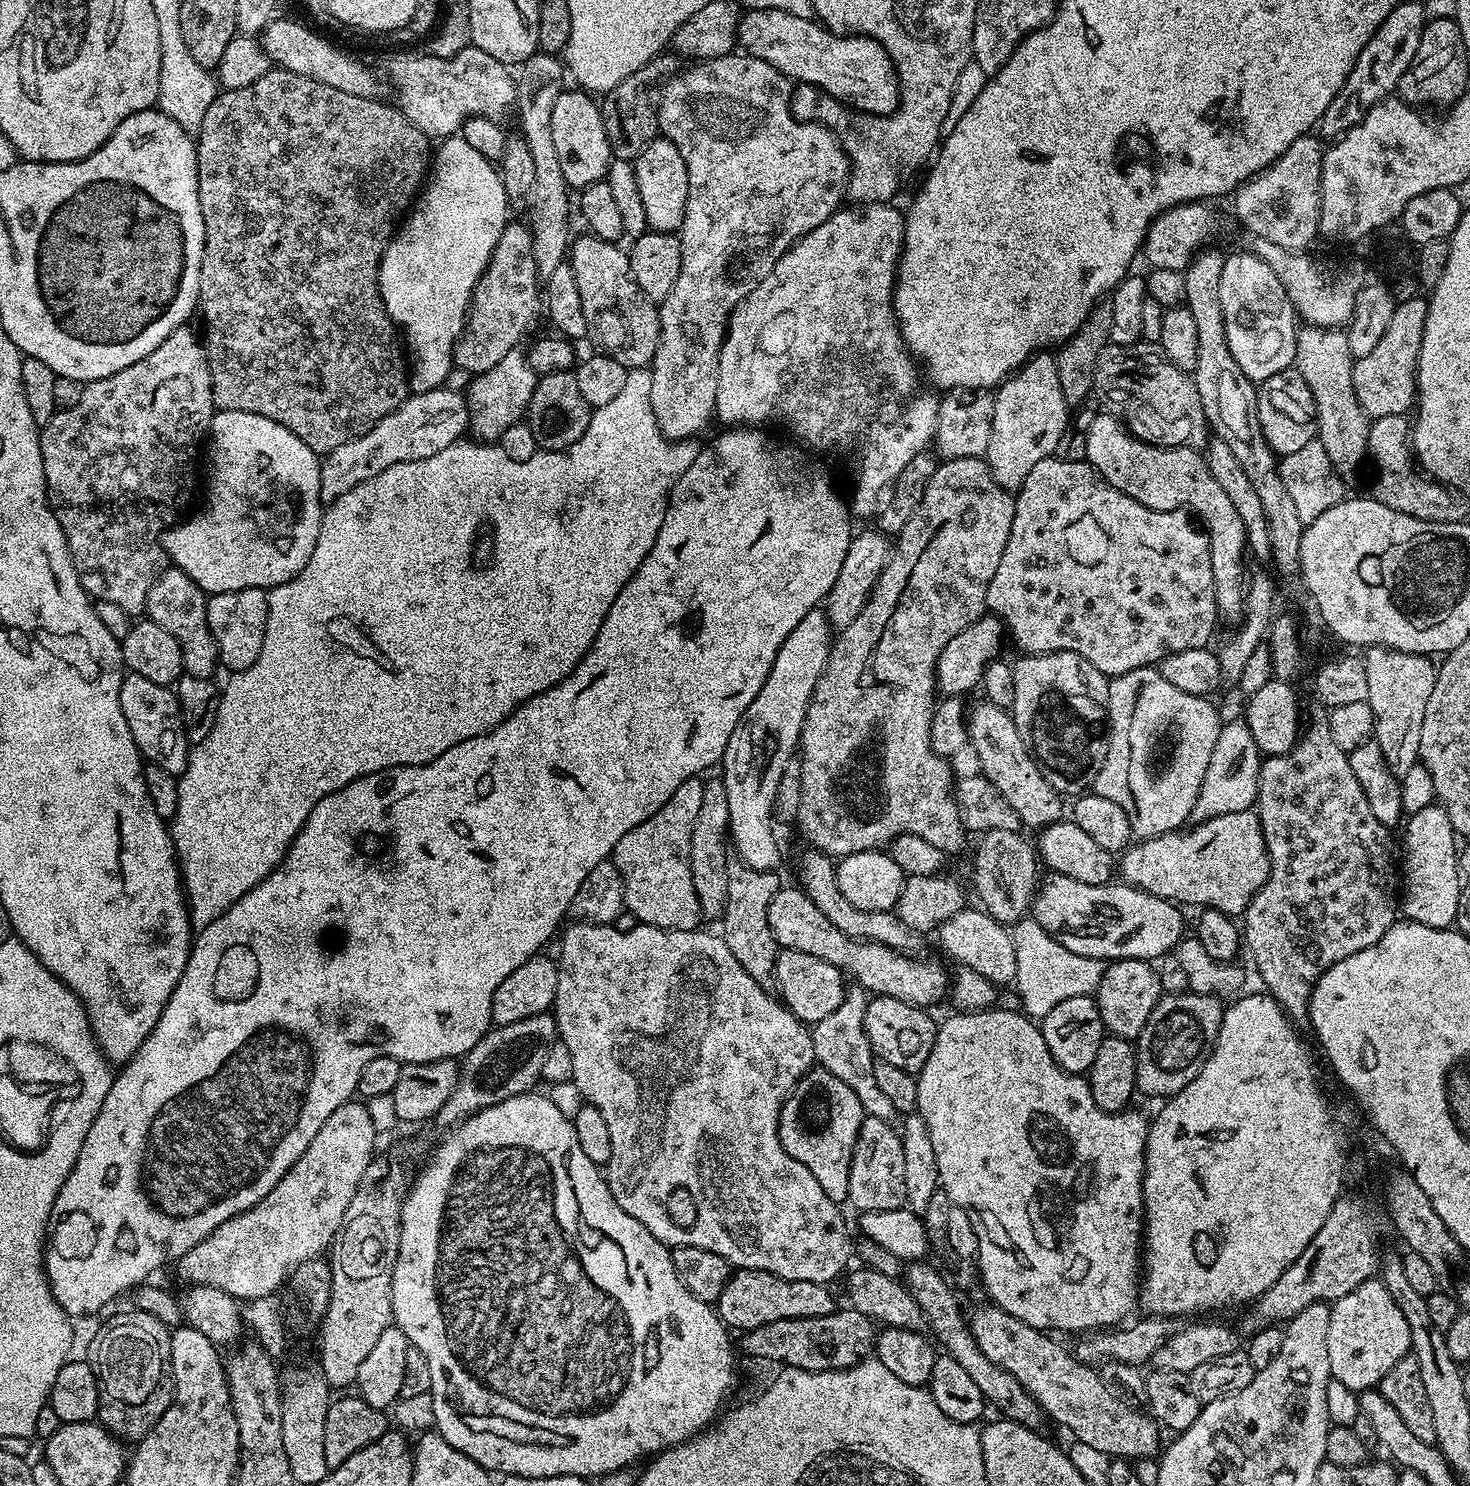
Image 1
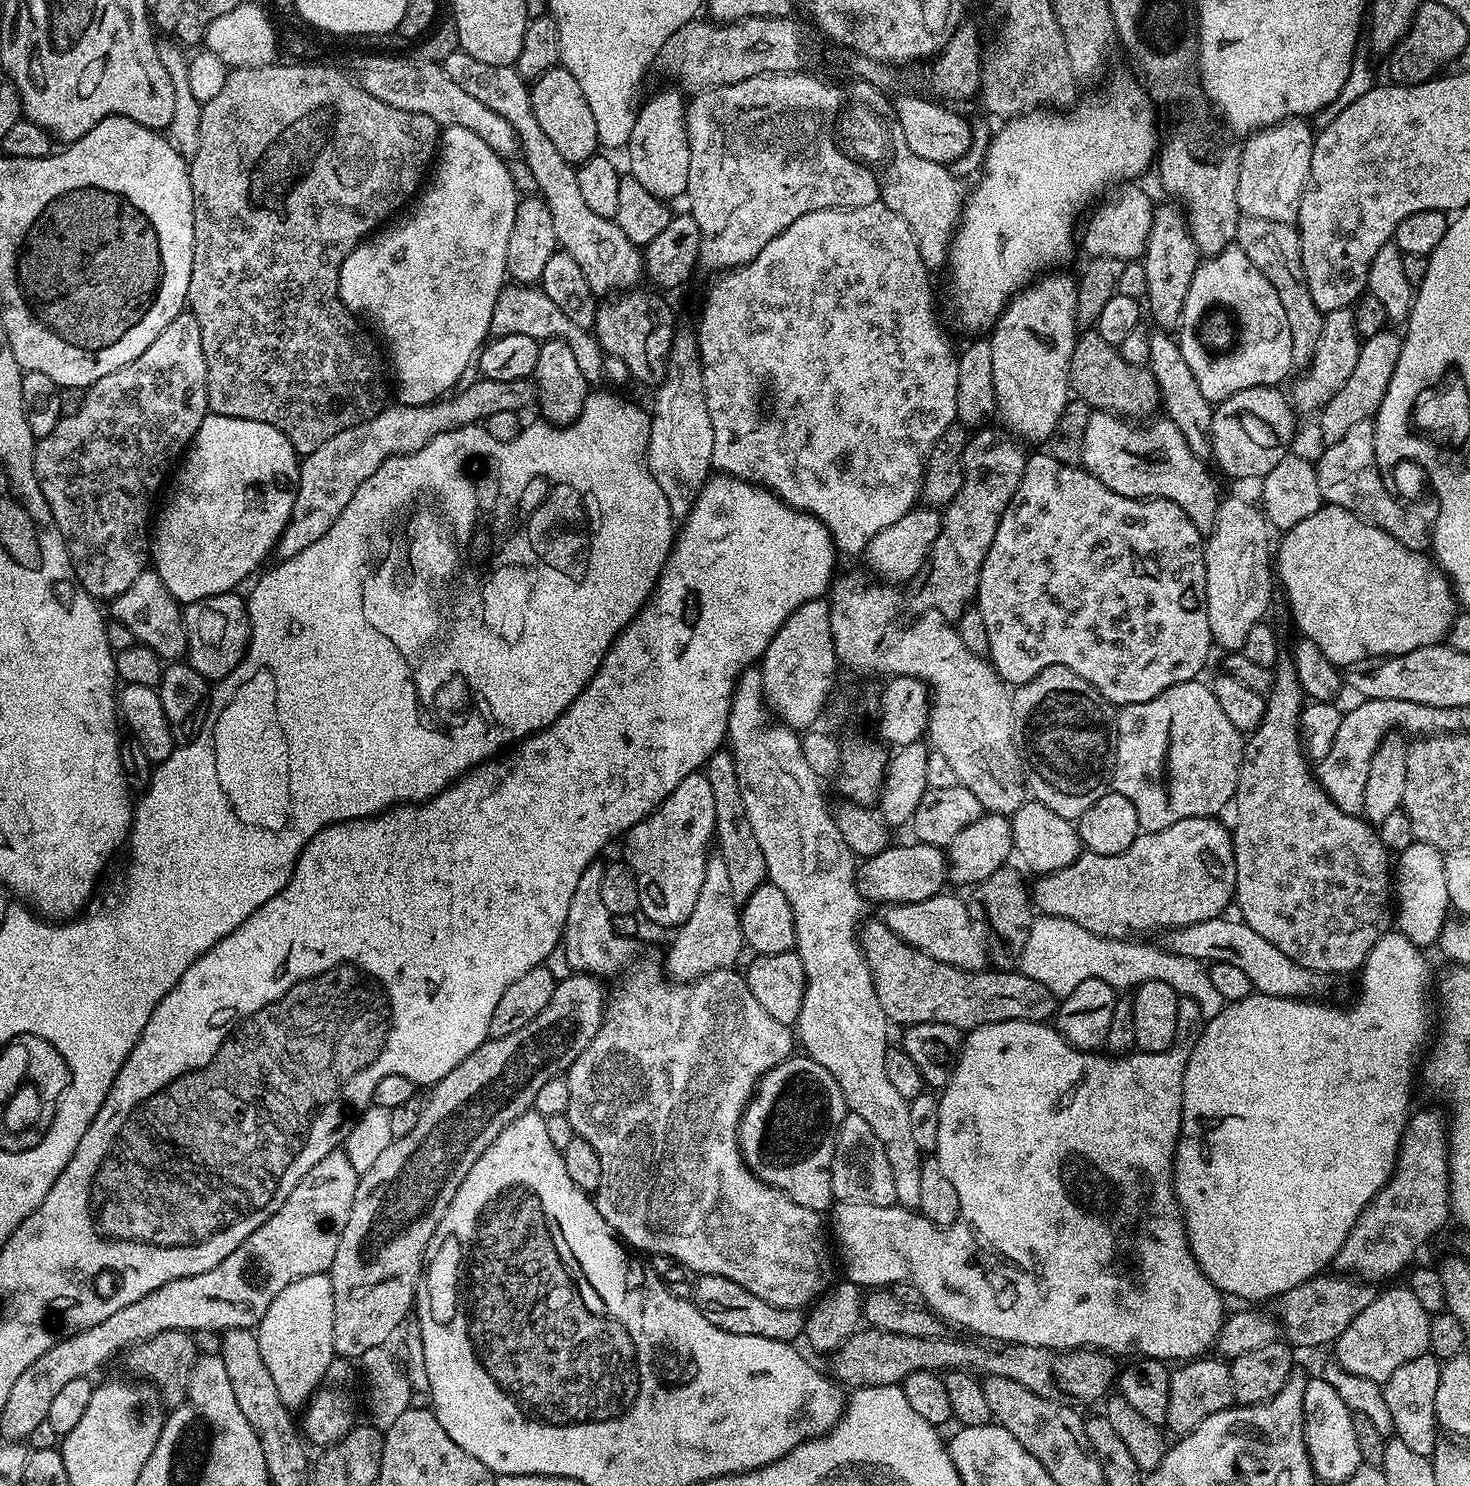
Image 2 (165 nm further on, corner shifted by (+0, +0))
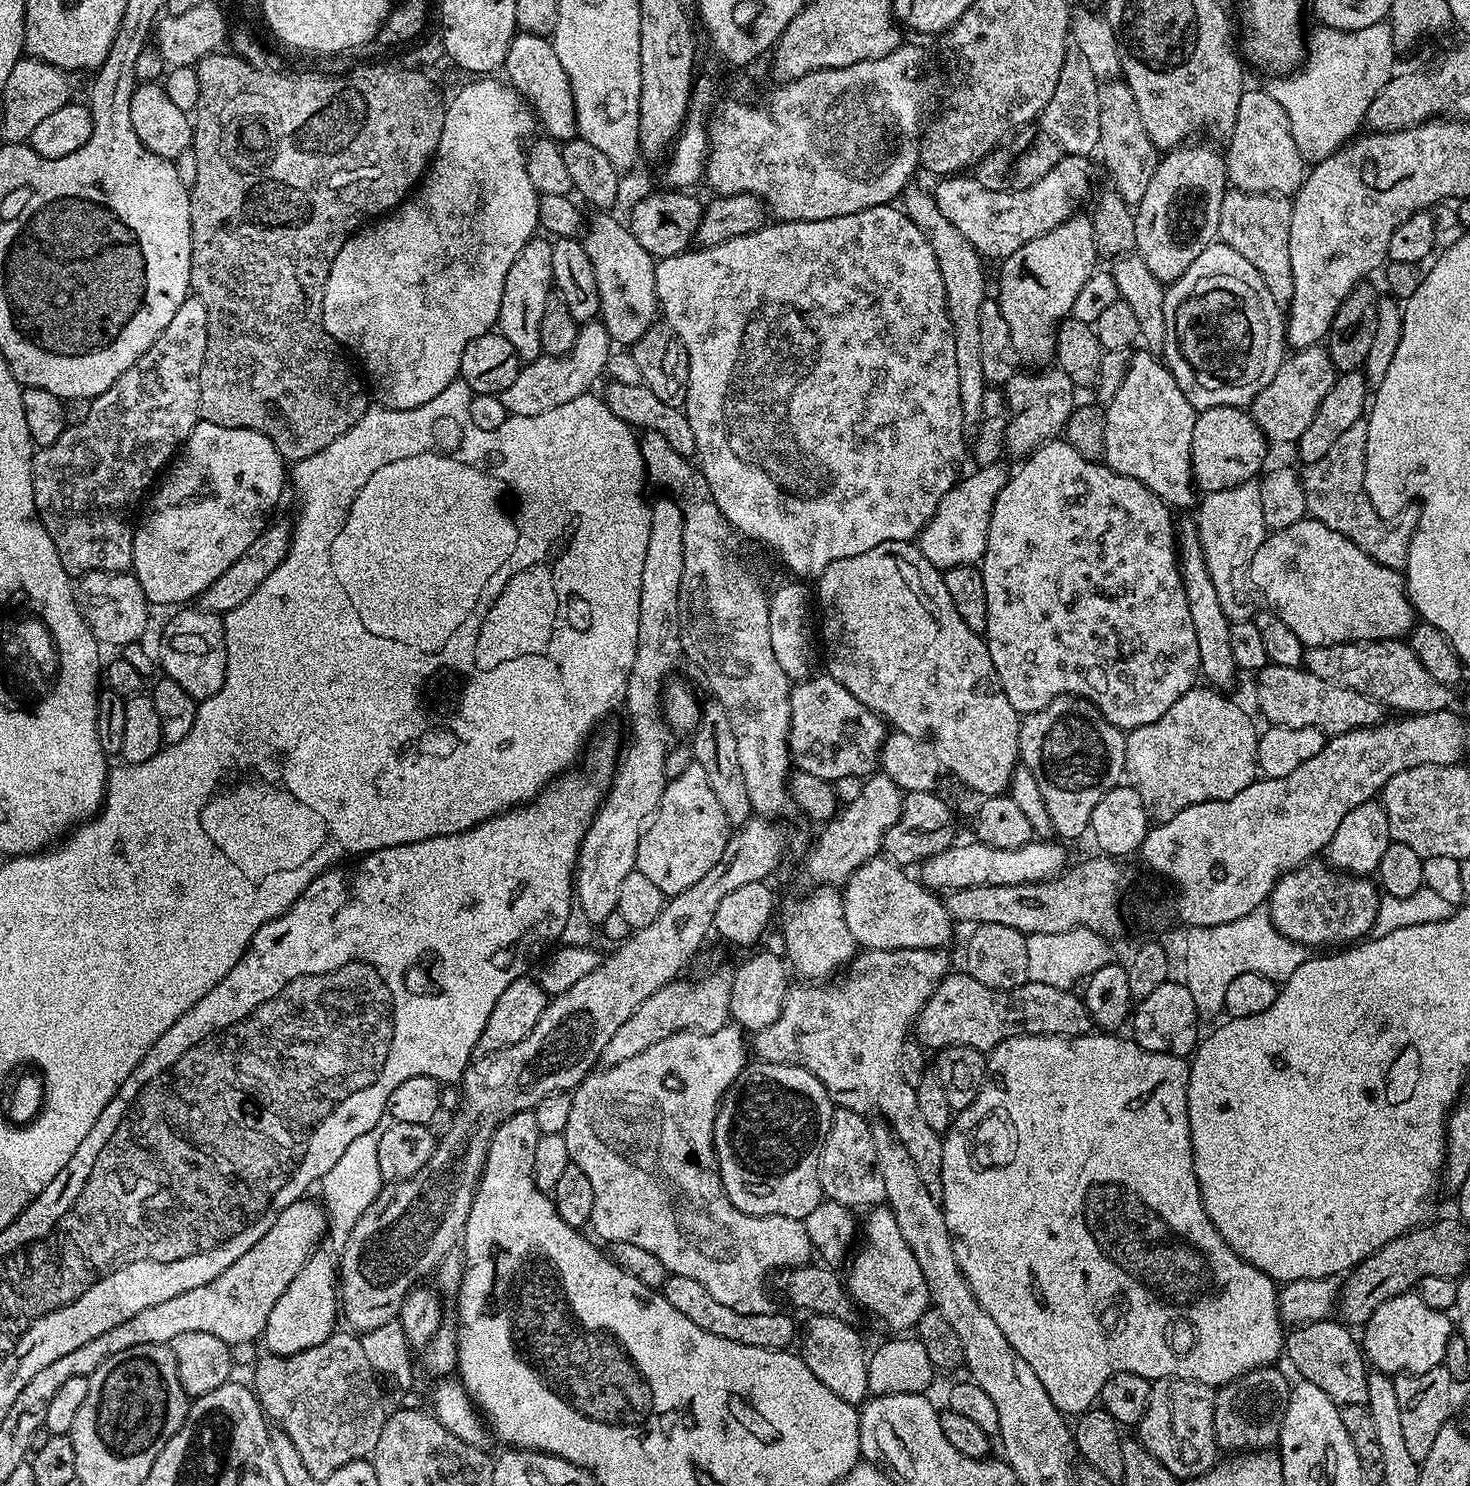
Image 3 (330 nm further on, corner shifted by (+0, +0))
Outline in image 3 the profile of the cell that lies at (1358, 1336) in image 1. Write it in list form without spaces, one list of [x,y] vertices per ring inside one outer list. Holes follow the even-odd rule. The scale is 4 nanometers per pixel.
[[[1410,1291],[1382,1302],[1382,1306],[1378,1306],[1367,1324],[1363,1325],[1362,1332],[1362,1351],[1367,1363],[1375,1371],[1389,1374],[1422,1374],[1426,1370],[1434,1370],[1443,1365],[1446,1342],[1450,1342],[1454,1335],[1454,1320],[1448,1312],[1439,1312],[1426,1306],[1426,1302],[1422,1302],[1422,1298],[1418,1298],[1415,1291]]]

